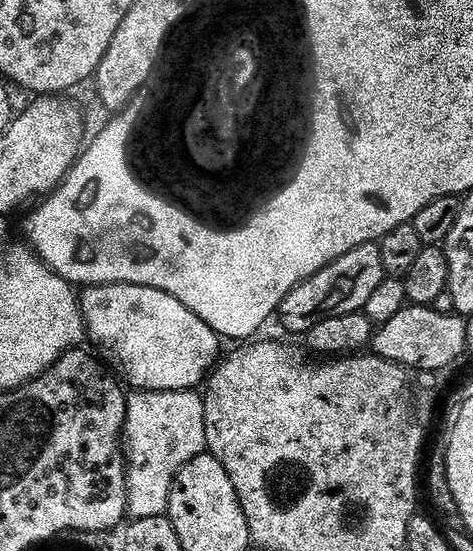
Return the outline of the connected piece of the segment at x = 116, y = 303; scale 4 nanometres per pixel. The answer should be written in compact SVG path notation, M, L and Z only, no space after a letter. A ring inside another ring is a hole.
M134 286L123 289L125 290L108 291L105 287L89 287L86 291L82 290L80 292L81 314L85 321L85 331L88 332L88 334L93 334L94 341L97 342L99 346L106 347L106 349L121 362L122 369L129 374L130 384L138 385L140 388L196 388L198 386L196 383L199 382L201 378L202 382L202 380L210 374L214 364L218 362L219 354L217 355L217 350L219 350L221 344L223 344L218 334L213 331L208 324L203 322L195 312L189 311L187 305L181 303L173 295L169 295L166 291L153 286Z

